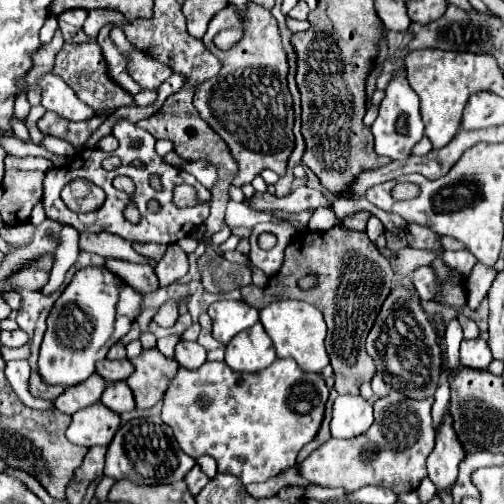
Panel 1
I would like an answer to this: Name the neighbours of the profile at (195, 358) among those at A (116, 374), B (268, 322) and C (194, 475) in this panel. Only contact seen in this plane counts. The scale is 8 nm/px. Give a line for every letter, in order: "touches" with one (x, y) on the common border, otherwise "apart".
A: apart
B: apart
C: apart

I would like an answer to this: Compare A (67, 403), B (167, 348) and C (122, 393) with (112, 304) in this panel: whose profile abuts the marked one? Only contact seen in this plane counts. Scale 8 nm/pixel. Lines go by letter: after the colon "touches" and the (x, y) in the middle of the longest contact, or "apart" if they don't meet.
A: touches (82, 382)
B: apart
C: apart

